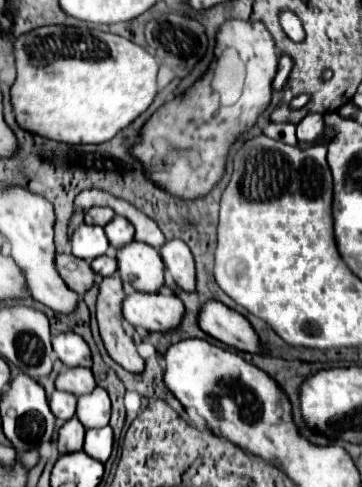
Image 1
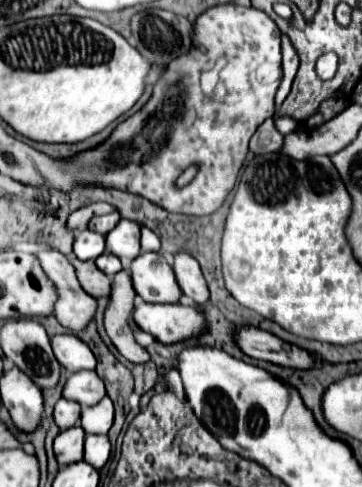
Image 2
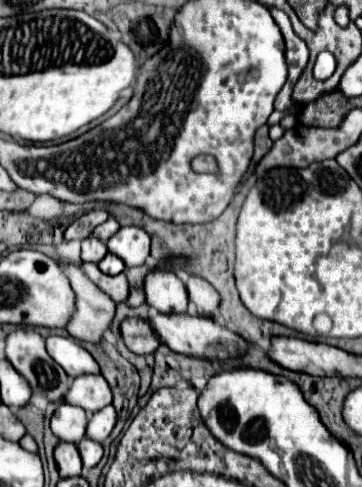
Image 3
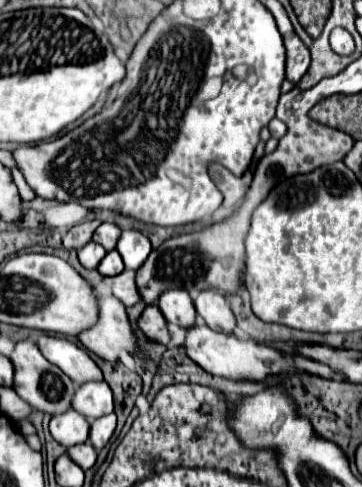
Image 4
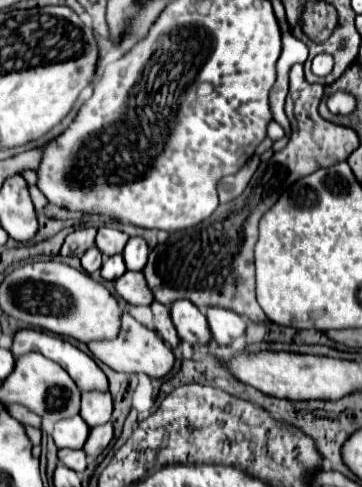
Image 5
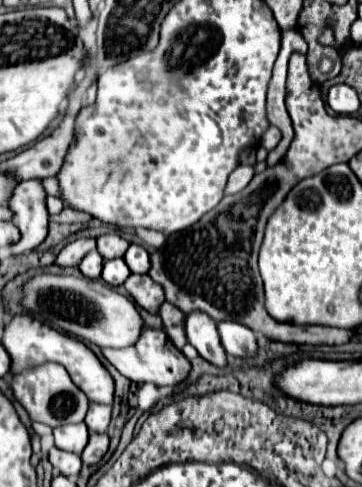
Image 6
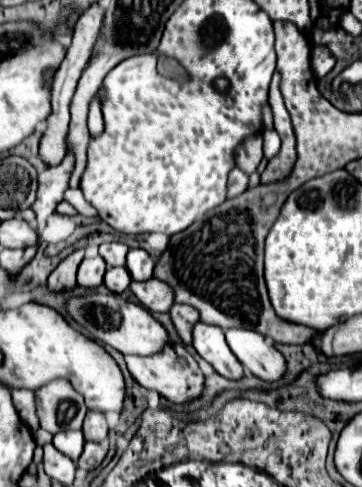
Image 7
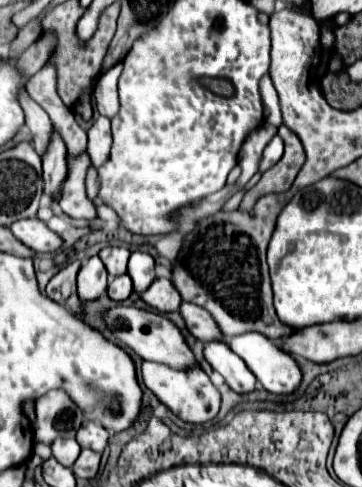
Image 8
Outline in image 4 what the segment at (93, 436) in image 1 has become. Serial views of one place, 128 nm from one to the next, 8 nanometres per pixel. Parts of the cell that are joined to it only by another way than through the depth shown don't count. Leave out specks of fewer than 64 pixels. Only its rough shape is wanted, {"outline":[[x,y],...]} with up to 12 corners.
{"outline":[[90,442],[68,448],[68,456],[88,470],[96,464],[98,452]]}

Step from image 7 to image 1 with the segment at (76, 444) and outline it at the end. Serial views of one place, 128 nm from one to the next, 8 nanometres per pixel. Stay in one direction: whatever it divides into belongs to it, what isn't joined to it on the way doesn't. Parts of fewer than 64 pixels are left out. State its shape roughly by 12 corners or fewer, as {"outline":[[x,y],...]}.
{"outline":[[54,390],[50,410],[58,420],[70,420],[76,412],[76,396]]}

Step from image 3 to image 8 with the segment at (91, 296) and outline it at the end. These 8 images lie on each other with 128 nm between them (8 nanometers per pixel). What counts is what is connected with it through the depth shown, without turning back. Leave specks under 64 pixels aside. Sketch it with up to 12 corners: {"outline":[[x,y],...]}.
{"outline":[[142,360],[142,380],[184,422],[218,414],[220,394],[198,364]]}

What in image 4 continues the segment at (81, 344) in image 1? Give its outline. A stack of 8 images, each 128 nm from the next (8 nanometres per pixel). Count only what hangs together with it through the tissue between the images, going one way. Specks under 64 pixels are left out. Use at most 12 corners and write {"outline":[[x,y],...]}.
{"outline":[[44,334],[42,354],[78,386],[102,370],[70,340]]}

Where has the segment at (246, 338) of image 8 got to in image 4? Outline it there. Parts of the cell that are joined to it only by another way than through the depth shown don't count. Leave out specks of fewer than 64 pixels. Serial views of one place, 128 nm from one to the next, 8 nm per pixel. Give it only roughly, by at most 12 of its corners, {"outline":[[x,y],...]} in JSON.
{"outline":[[214,288],[194,298],[198,316],[216,332],[234,332],[226,298]]}

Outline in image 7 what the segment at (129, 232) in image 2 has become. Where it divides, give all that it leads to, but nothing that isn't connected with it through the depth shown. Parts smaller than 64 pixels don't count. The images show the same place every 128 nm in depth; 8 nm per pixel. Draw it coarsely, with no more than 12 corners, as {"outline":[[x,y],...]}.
{"outline":[[146,250],[128,252],[132,280],[152,278],[154,260]]}

